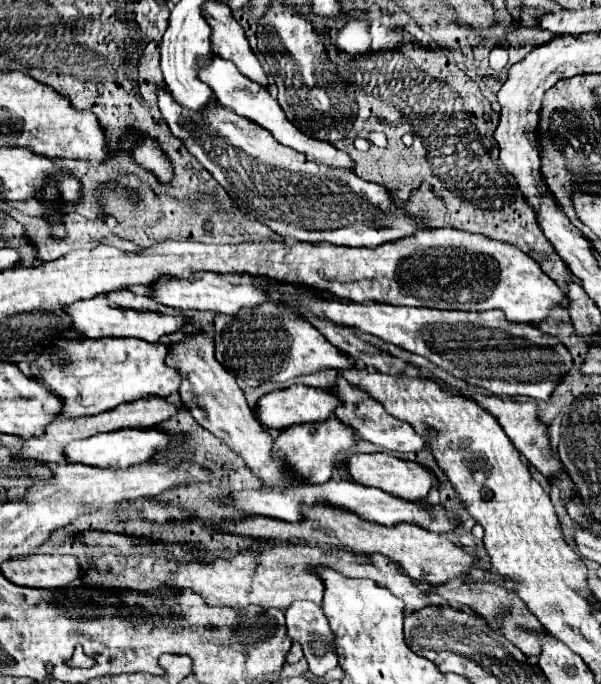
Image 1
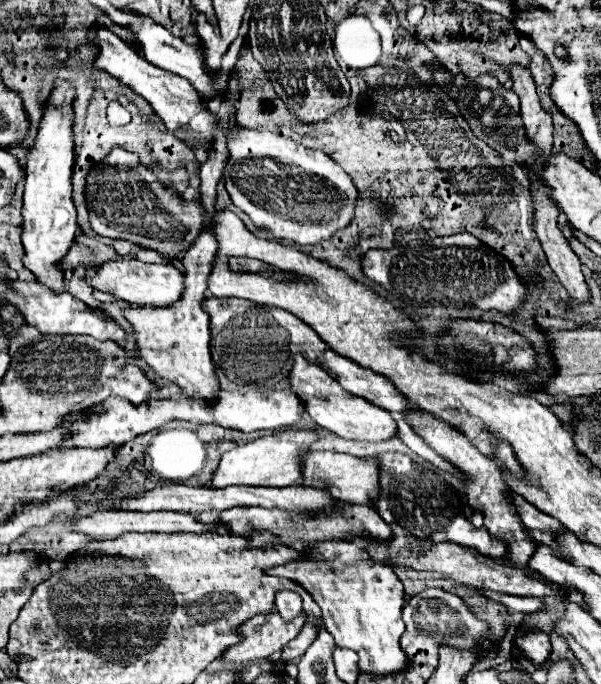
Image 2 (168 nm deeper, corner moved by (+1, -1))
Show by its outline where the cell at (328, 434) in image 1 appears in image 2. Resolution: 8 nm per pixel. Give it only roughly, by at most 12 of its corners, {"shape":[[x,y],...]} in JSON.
{"shape":[[307,430],[221,454],[207,488],[301,484]]}

